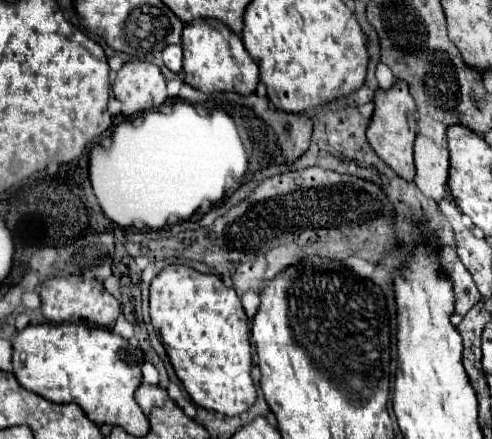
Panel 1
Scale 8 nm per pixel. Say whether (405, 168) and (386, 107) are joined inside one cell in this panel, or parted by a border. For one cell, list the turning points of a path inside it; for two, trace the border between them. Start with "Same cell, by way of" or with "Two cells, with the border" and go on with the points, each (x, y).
Same cell, by way of (401, 157), (404, 138)

